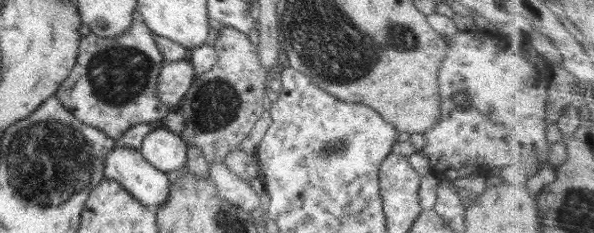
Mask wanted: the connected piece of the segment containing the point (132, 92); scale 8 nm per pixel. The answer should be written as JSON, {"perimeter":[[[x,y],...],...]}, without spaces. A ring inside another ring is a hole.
{"perimeter":[[[134,20],[125,34],[104,38],[98,42],[89,42],[89,34],[82,35],[75,66],[54,96],[65,109],[73,113],[75,119],[100,129],[109,138],[118,140],[130,127],[163,120],[171,112],[172,109],[163,105],[157,97],[158,74],[165,63],[156,45],[156,35],[145,22]]]}

